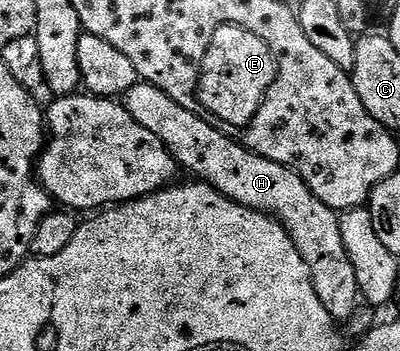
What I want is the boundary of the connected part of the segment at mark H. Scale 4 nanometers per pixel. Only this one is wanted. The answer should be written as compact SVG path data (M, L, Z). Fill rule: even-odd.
M135 83L133 89L126 93L125 106L137 125L145 125L149 133L161 137L182 170L184 167L192 171L196 180L207 183L234 203L277 220L289 233L293 245L297 245L297 253L301 253L305 265L309 265L313 289L317 289L321 305L325 305L337 321L354 318L361 307L361 292L353 261L342 241L340 216L329 209L329 205L317 201L300 175L285 165L277 165L277 161L269 161L242 147L237 139L225 137L225 133L213 129L209 121L201 121L201 117L197 117L197 113L189 113L189 109L181 109L173 97L148 83Z

